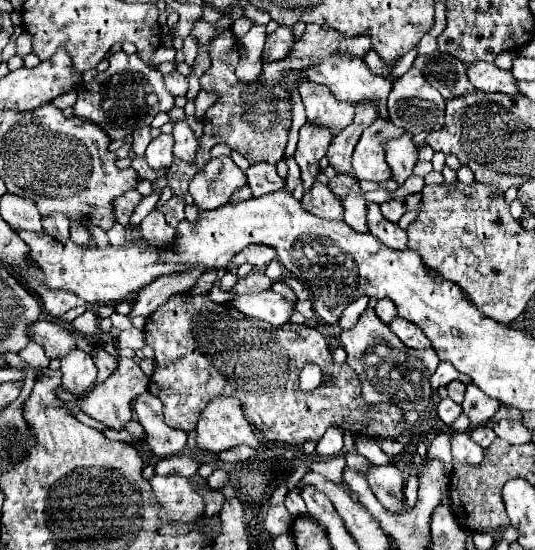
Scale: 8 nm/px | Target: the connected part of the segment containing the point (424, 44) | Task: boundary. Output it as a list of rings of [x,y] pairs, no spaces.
[[[423,36],[423,40],[417,46],[417,54],[419,56],[429,56],[437,50],[437,40],[433,36]]]

